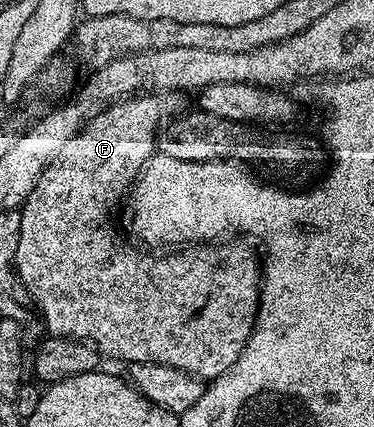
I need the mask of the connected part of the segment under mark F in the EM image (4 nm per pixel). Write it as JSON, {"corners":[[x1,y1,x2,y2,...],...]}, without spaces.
{"corners":[[136,94,131,98,115,101,108,107,101,109,96,116,85,123,84,127,50,162,48,169,38,178,38,186,26,198,24,207,19,209,20,214,20,241,18,242,18,254,16,255,16,271,20,274,20,281,28,288,28,293,32,295,32,303,38,316,44,319,47,330,53,336,66,336,70,340,82,340,93,345,97,352,105,357,117,356,128,364,138,362,154,362,155,364,165,364,174,366,178,370,184,370,190,375,199,378,204,382,211,382,216,377,221,376,227,368,234,366,238,354,246,346,246,342,256,331,256,312,260,308,260,282,262,279,262,264,248,248,216,248,220,246,188,246,183,250,172,250,169,256,164,254,149,254,139,247,127,248,120,244,116,237,116,232,112,229,112,211,121,207,122,201,127,197,131,187,136,183,136,177,143,169,145,156,148,156,152,144,153,125,157,119,166,114,166,108,159,95,156,94]]}

